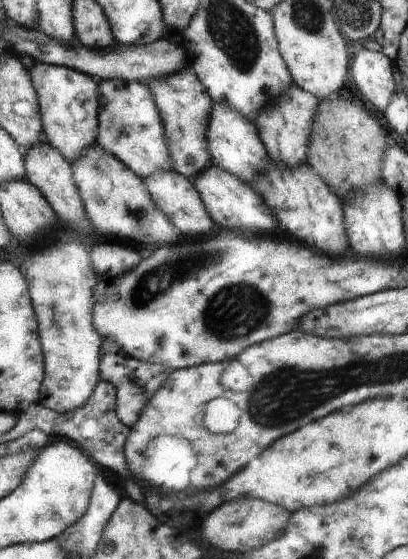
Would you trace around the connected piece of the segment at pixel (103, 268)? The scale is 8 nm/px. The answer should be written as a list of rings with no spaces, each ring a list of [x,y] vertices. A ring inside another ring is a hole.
[[[103,240],[105,242],[99,242],[92,248],[92,263],[102,276],[108,279],[118,278],[141,262],[141,256],[135,250],[117,244],[107,244],[109,240]]]

